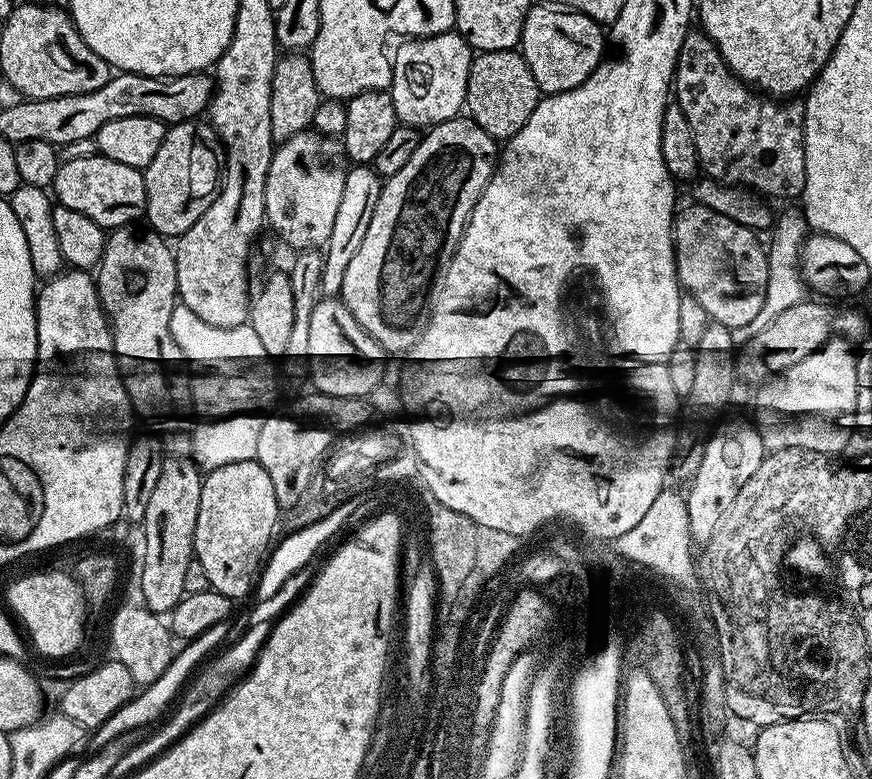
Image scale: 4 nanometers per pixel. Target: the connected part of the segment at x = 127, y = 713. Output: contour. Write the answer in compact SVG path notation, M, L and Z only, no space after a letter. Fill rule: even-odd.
M222 623L218 626L210 626L210 630L206 630L206 634L202 634L198 638L187 641L187 643L181 647L184 649L182 649L181 652L179 649L179 651L173 655L170 666L166 666L166 670L162 670L162 678L158 678L153 684L143 685L143 687L133 695L132 699L126 702L126 706L114 710L114 714L110 714L110 718L106 718L106 722L102 722L102 726L98 726L91 733L91 747L98 750L102 746L114 742L114 738L118 738L122 734L136 732L137 730L141 730L140 728L146 727L147 724L153 723L152 725L155 725L157 721L169 711L173 701L181 695L182 689L189 683L193 673L195 673L197 669L199 669L201 665L229 639L228 627L229 625L227 623Z

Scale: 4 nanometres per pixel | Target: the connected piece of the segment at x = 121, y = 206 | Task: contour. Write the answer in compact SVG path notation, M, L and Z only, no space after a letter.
M97 154L90 158L64 160L51 191L56 204L78 210L86 214L86 218L94 218L94 222L106 230L127 228L145 219L146 186L143 171L126 166L126 162L114 162L114 158Z

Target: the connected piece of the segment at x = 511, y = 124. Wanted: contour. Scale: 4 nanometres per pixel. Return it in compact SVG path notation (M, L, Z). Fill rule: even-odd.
M494 50L473 55L466 82L466 112L474 123L482 126L482 130L498 142L508 141L522 130L522 126L526 126L526 118L534 114L534 106L538 106L540 99L542 93L538 82L534 82L534 74L530 74L530 66L526 66L519 51Z

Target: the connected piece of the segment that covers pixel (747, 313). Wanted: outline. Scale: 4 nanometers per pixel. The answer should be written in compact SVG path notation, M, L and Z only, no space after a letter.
M695 202L689 205L689 208L681 207L675 213L672 225L672 245L676 247L676 278L680 281L681 289L696 299L697 306L709 316L709 321L716 321L731 330L744 328L747 324L755 325L761 319L767 292L768 253L765 245L760 245L761 237L755 231L734 222L734 218L718 214L718 210L710 210Z

